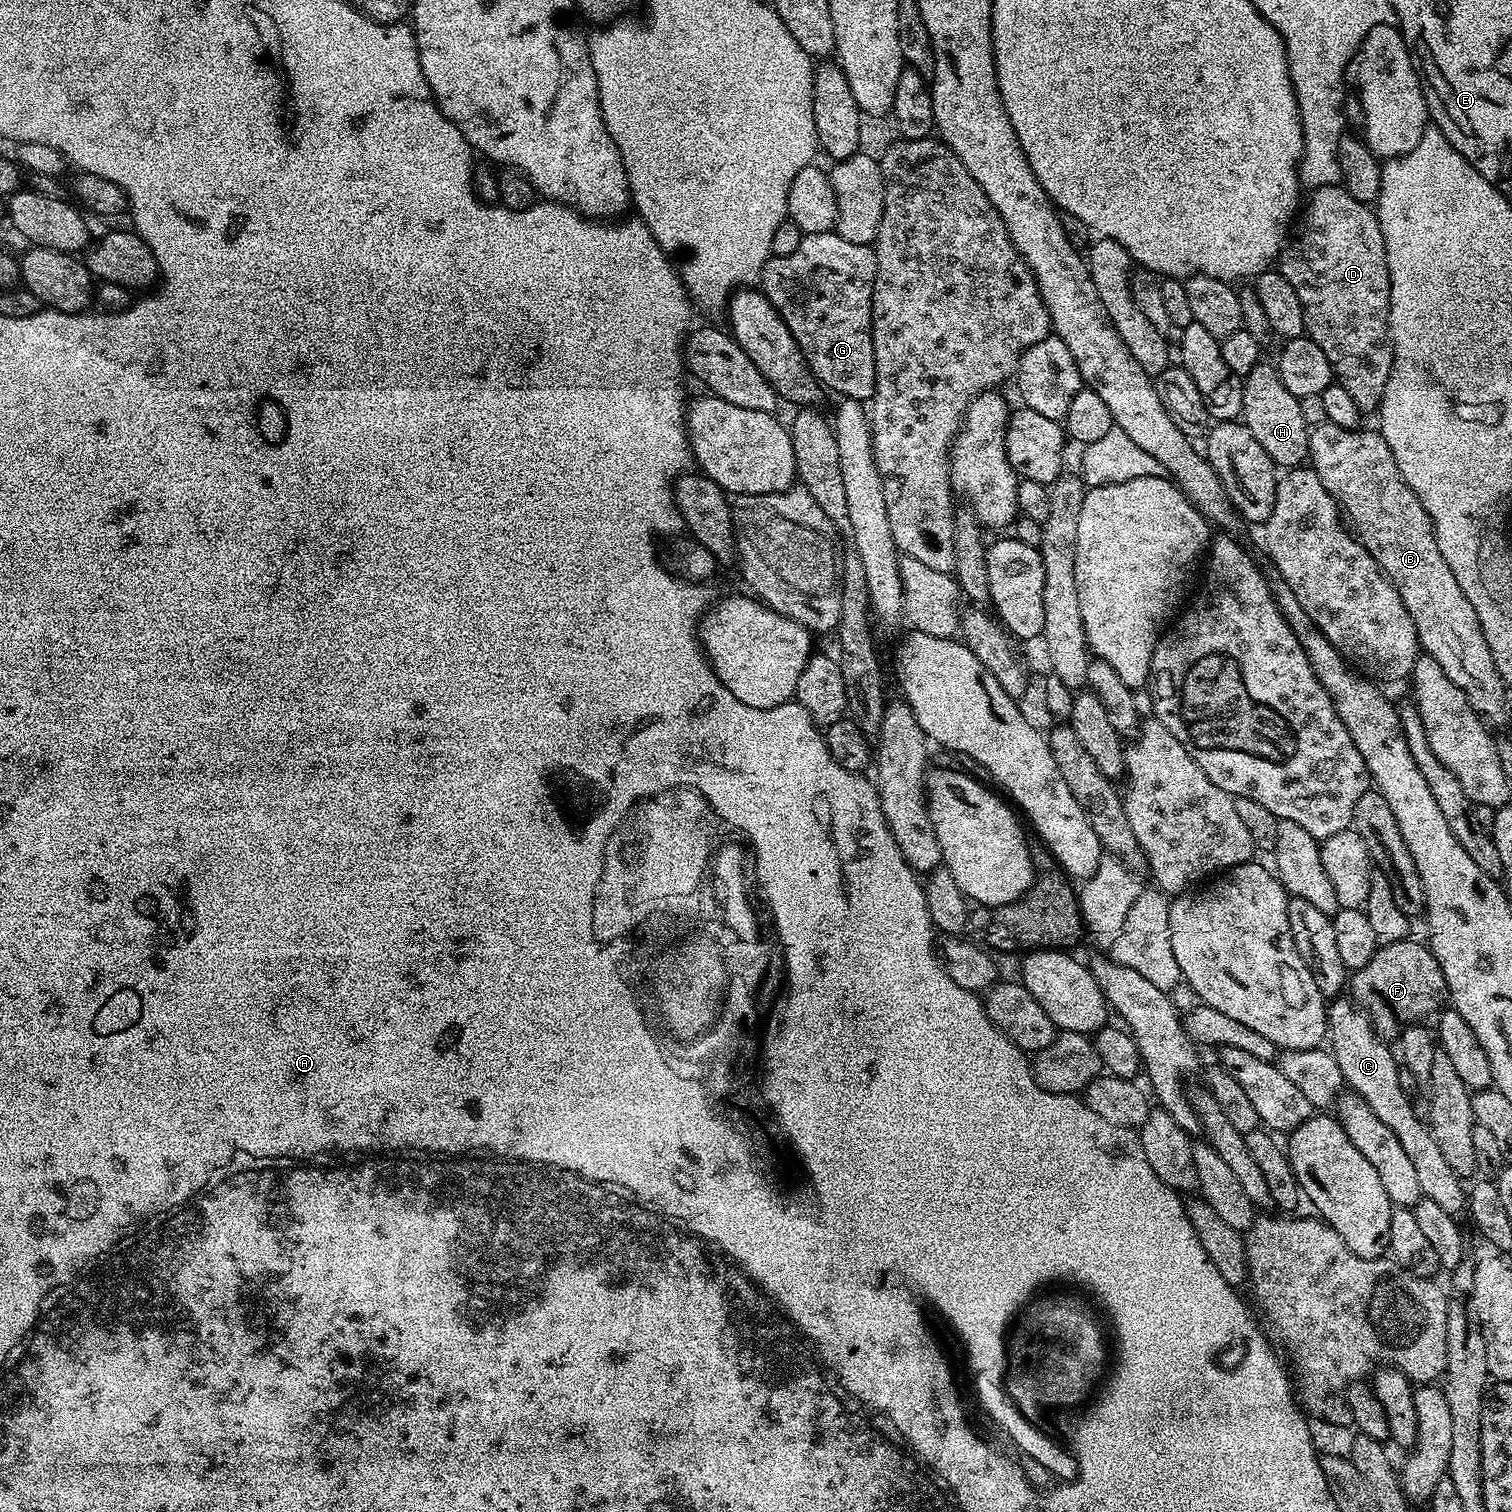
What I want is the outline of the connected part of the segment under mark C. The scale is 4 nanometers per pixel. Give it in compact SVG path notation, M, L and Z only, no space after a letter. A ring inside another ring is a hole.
M1352 998L1344 999L1333 999L1327 1005L1326 1019L1330 1051L1338 1062L1338 1070L1342 1070L1345 1085L1364 1099L1366 1106L1370 1106L1370 1110L1378 1114L1381 1122L1386 1122L1386 1126L1394 1130L1398 1142L1402 1142L1402 1150L1406 1150L1410 1163L1418 1173L1421 1197L1430 1202L1438 1202L1442 1210L1446 1210L1451 1216L1459 1217L1466 1208L1465 1181L1456 1176L1454 1170L1450 1170L1450 1165L1442 1155L1442 1150L1438 1150L1427 1123L1421 1117L1420 1120L1416 1117L1416 1108L1412 1105L1413 1097L1404 1094L1402 1086L1398 1086L1401 1065L1398 1063L1397 1053L1387 1048L1389 1045L1373 1028L1365 1009Z

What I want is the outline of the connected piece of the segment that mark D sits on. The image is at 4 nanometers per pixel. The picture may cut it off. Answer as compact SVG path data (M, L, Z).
M1331 184L1321 188L1311 189L1309 198L1303 205L1302 211L1297 215L1290 228L1290 235L1278 257L1278 270L1294 286L1294 294L1298 294L1298 302L1302 302L1302 314L1304 315L1304 331L1318 347L1322 354L1326 354L1326 362L1330 362L1335 383L1341 384L1354 398L1355 404L1360 407L1361 413L1375 413L1380 407L1380 396L1386 390L1386 382L1390 378L1392 369L1392 335L1388 333L1388 315L1390 314L1390 274L1386 262L1386 242L1382 238L1380 223L1375 211L1369 205L1358 202L1358 198L1350 198L1350 194L1340 184Z

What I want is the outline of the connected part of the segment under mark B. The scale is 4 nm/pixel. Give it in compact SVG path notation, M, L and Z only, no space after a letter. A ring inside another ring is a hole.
M1325 423L1313 427L1308 433L1308 460L1313 472L1318 474L1322 486L1335 498L1343 515L1352 519L1351 527L1361 544L1364 545L1380 571L1388 577L1388 581L1398 590L1398 598L1402 598L1402 606L1414 618L1414 630L1420 639L1423 655L1434 658L1442 670L1446 670L1446 678L1470 698L1470 706L1489 725L1504 724L1508 720L1508 700L1504 680L1500 676L1498 666L1494 662L1494 654L1490 654L1490 646L1480 629L1478 614L1474 614L1474 606L1470 606L1470 598L1462 594L1462 586L1454 578L1450 566L1446 566L1446 558L1442 558L1442 550L1438 550L1438 538L1434 538L1434 526L1422 510L1422 502L1418 502L1418 494L1406 486L1402 474L1398 474L1398 466L1394 462L1394 454L1390 454L1390 446L1381 438L1379 431L1364 432L1360 428L1343 428Z

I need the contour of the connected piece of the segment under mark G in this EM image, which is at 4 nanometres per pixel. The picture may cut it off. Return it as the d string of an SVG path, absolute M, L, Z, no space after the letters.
M835 231L804 235L794 254L771 255L760 271L759 287L774 310L778 310L782 322L786 322L790 334L794 334L794 342L798 342L809 370L825 389L833 388L840 398L868 402L874 394L876 371L872 341L872 291L875 277L875 247L846 242L846 238L836 235Z

